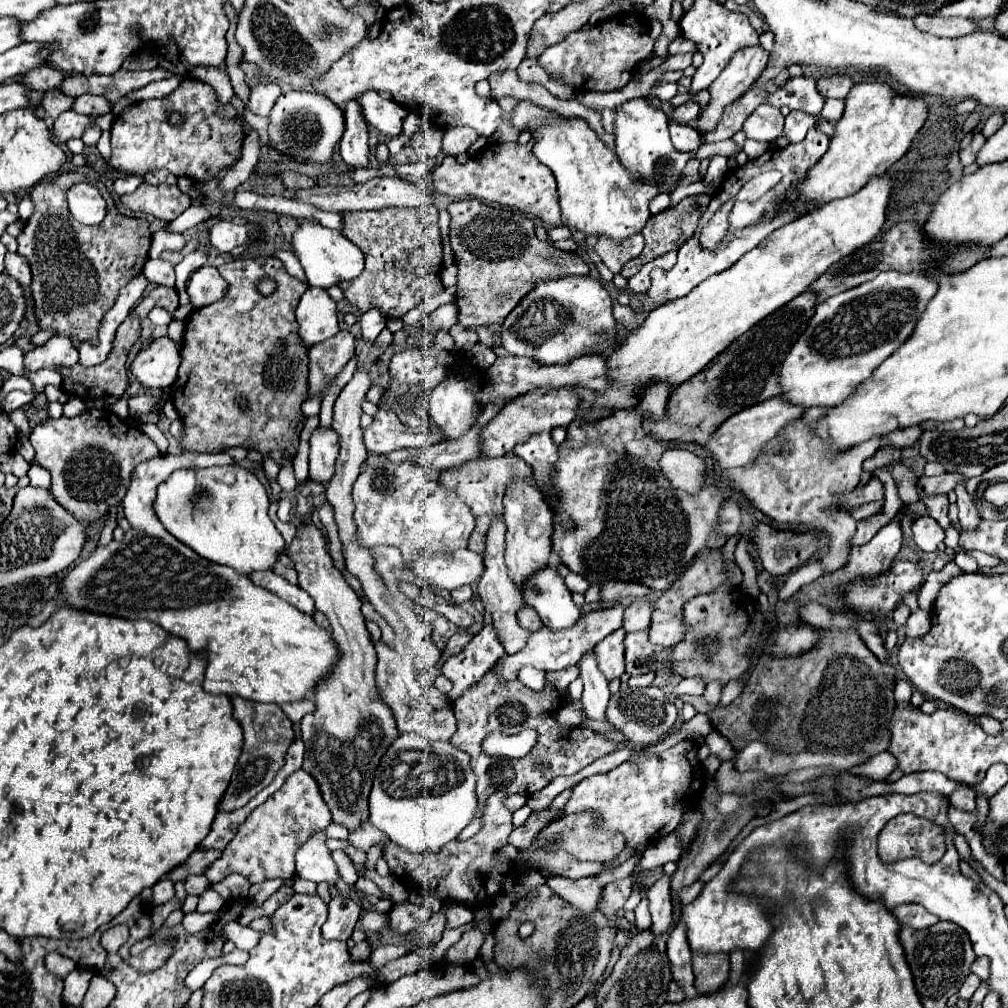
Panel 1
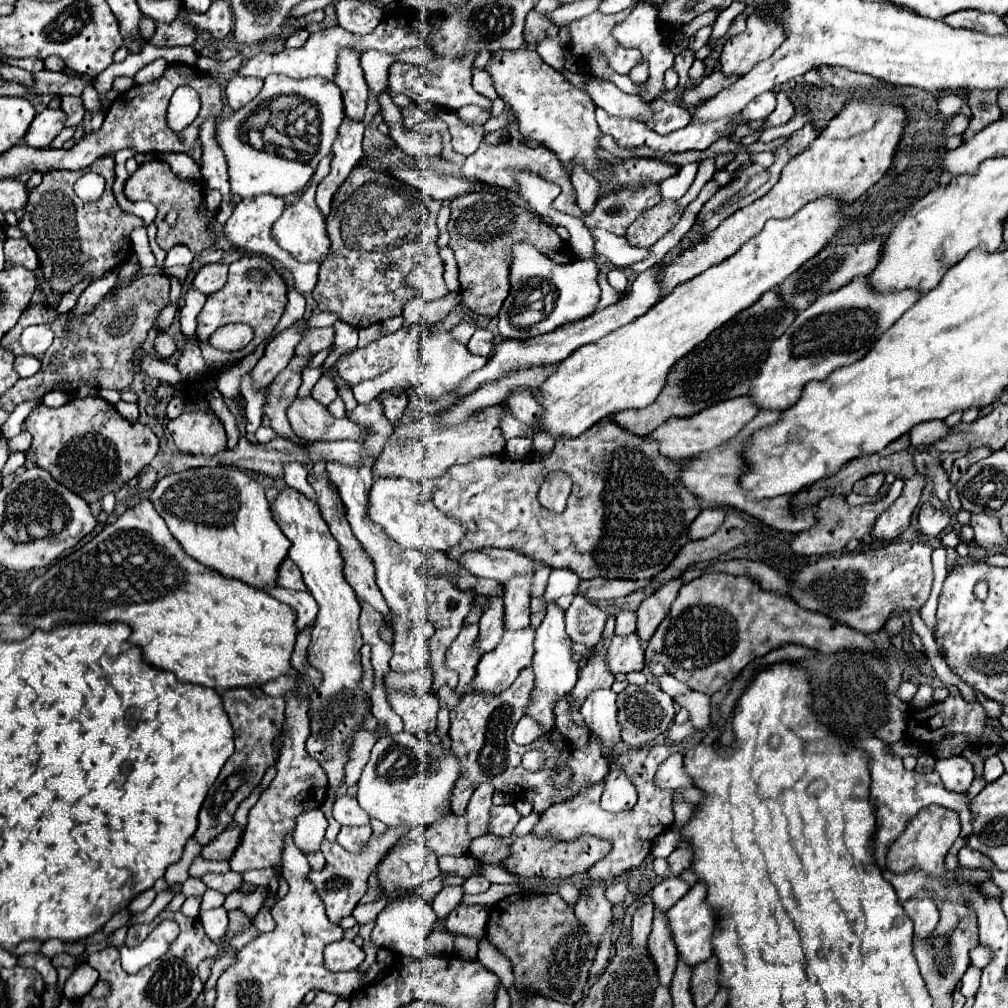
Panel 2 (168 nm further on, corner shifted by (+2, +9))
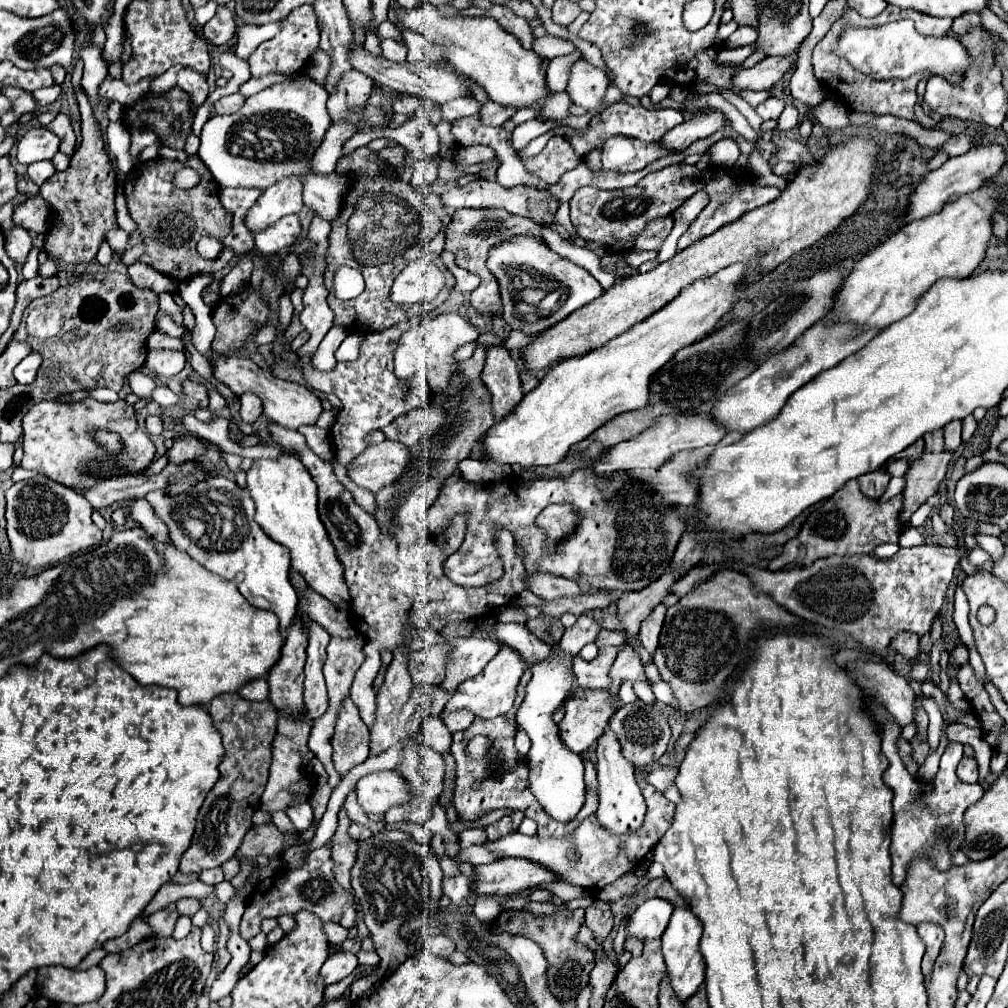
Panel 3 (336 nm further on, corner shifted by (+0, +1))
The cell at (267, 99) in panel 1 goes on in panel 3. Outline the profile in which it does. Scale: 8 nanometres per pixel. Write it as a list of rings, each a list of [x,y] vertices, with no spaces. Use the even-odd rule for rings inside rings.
[[[241,94],[223,96],[221,100],[217,100],[213,104],[213,108],[215,108],[217,114],[233,114],[233,112],[237,112],[243,106],[243,100],[245,100],[245,96],[241,96]]]

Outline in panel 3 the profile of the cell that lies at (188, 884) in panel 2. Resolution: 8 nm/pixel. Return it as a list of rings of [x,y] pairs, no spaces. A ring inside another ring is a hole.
[[[181,898],[181,900],[177,902],[177,912],[179,912],[181,916],[193,916],[199,908],[201,908],[201,904],[199,904],[197,898]]]

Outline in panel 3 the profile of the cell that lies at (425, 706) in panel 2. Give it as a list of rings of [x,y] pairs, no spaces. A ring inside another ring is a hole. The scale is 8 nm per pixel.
[[[431,716],[431,720],[429,720],[423,746],[433,748],[439,754],[447,754],[451,748],[451,732],[447,730],[447,726],[437,716]]]

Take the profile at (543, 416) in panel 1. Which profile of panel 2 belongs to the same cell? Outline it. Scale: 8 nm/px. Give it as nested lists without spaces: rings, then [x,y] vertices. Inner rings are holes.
[[[493,406],[485,408],[471,416],[471,420],[457,424],[455,428],[439,428],[433,426],[429,420],[417,420],[413,424],[403,424],[395,428],[393,436],[383,448],[383,454],[379,462],[375,464],[377,476],[403,476],[409,480],[425,482],[429,478],[443,476],[451,466],[455,464],[467,464],[481,456],[493,456],[503,454],[505,450],[505,438],[499,428],[499,418],[505,414],[505,408]]]

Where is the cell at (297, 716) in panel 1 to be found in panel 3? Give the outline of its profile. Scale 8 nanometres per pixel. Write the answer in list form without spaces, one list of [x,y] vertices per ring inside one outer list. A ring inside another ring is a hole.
[[[265,678],[251,680],[249,684],[243,684],[243,688],[239,688],[237,694],[243,696],[243,698],[247,698],[247,700],[267,700],[269,698],[267,680]]]

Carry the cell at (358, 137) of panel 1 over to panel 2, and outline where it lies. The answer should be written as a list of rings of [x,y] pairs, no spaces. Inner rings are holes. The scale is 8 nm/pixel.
[[[343,50],[339,54],[339,70],[335,76],[335,84],[341,88],[345,114],[349,120],[363,120],[367,108],[369,88],[363,78],[363,70],[359,66],[359,54],[353,50]]]

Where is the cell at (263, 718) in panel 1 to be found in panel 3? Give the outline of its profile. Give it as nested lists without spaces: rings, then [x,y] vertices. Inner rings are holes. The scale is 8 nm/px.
[[[219,694],[209,702],[207,712],[213,718],[215,730],[221,734],[225,754],[219,764],[219,780],[199,810],[193,842],[181,858],[181,874],[197,874],[233,858],[243,836],[253,826],[251,816],[259,808],[259,798],[267,786],[271,742],[277,732],[277,708],[269,700],[249,702],[237,694]]]

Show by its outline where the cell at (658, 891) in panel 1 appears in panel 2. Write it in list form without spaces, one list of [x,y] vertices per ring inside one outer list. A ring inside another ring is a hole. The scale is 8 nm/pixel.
[[[655,910],[655,918],[653,918],[653,928],[649,934],[649,952],[657,964],[657,972],[659,972],[659,982],[663,986],[671,984],[673,972],[675,972],[675,962],[677,962],[677,948],[671,936],[671,928],[669,928],[669,918],[667,912]]]

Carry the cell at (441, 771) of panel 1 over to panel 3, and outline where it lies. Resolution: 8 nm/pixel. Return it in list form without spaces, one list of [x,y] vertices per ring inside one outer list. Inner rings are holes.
[[[393,770],[369,774],[357,782],[357,802],[367,814],[383,816],[393,804],[407,800],[411,800],[409,786]]]

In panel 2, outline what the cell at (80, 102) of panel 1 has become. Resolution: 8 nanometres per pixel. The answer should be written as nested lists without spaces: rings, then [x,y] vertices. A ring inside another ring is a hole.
[[[63,96],[61,108],[67,112],[67,126],[81,124],[81,120],[85,116],[85,106],[83,106],[81,96]]]

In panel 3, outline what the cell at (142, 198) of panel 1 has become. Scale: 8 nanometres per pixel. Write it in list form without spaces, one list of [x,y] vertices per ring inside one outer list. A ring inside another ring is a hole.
[[[189,156],[185,162],[155,158],[135,164],[125,176],[123,194],[127,198],[129,216],[137,224],[135,232],[129,236],[127,250],[139,242],[147,244],[145,252],[139,256],[139,262],[153,266],[177,282],[183,282],[195,274],[215,274],[229,266],[231,258],[235,256],[231,248],[223,250],[217,260],[205,260],[195,250],[195,244],[203,234],[213,234],[215,238],[223,240],[231,232],[233,222],[231,212],[227,212],[219,200],[219,184],[213,180],[213,176],[207,172],[207,166],[197,156]],[[183,166],[191,166],[201,174],[201,182],[191,190],[173,188],[173,176]]]

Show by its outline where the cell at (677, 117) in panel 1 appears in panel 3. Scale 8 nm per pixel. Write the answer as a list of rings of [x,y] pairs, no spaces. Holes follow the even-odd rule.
[[[795,50],[791,56],[767,56],[761,60],[757,66],[741,70],[735,74],[735,86],[741,90],[769,90],[787,74],[793,64],[797,62],[797,52]]]

